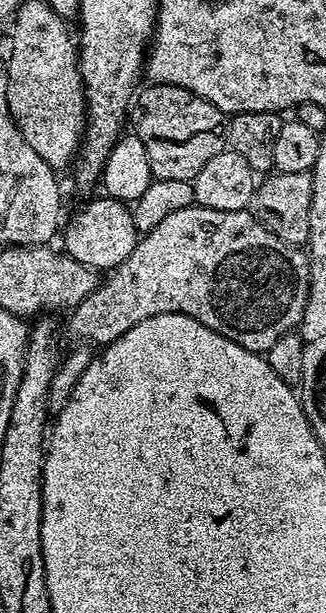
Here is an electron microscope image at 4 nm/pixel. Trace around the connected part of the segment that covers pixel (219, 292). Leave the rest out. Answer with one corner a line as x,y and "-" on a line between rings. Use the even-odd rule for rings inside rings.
195,205
164,217
156,229
139,238
125,261
109,272
110,283
99,282
95,291
73,307
69,312
71,333
87,344
105,345
148,317
187,315
244,349
268,352
280,337
291,334
301,324
310,292
310,256
301,246
280,241
276,233
248,216
240,211

